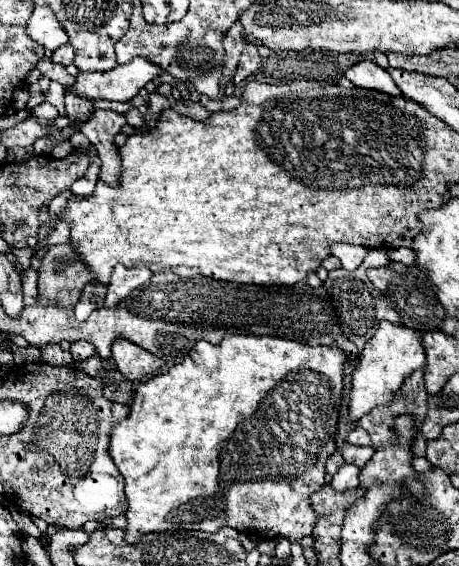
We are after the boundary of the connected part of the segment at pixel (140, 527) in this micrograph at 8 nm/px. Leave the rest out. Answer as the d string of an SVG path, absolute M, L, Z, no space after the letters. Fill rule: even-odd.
M227 335L219 345L197 341L183 363L171 367L167 373L157 375L145 383L141 383L135 391L133 405L129 417L113 427L113 443L109 445L109 453L125 477L125 495L127 495L127 543L137 543L141 535L153 531L181 531L181 529L199 529L207 533L217 533L221 527L233 527L237 531L251 531L265 539L273 539L277 535L285 535L289 541L303 539L311 535L317 513L309 503L311 495L325 485L325 463L327 457L337 449L337 411L341 409L343 399L343 373L349 357L337 347L311 347L301 341L291 341L285 337L271 335ZM217 475L269 475L269 479L245 479L245 483L233 483L225 495L221 491L209 491L209 483L217 483Z

